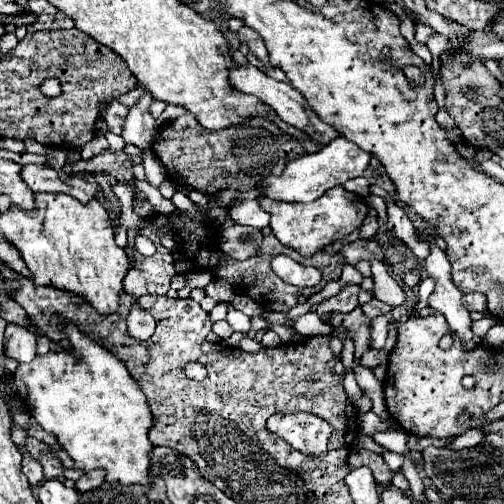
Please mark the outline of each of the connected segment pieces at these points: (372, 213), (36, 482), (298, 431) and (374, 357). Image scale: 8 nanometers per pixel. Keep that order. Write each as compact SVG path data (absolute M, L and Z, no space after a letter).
M370 206L363 227L360 229L360 239L371 239L374 237L378 229L377 212Z
M24 454L24 464L22 464L22 472L30 478L32 486L40 486L42 484L42 466L38 460L28 458L28 454Z
M274 414L268 418L266 428L286 440L294 450L316 456L326 454L326 440L332 428L326 420L314 414Z
M368 348L368 350L364 352L360 364L362 364L364 368L374 368L374 366L386 362L386 358L388 358L386 350L374 350L374 348Z

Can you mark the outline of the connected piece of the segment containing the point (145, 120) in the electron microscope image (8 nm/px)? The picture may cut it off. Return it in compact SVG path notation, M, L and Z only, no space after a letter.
M144 92L140 102L130 108L130 114L126 118L124 132L122 132L122 138L126 144L134 144L138 148L152 146L152 142L160 130L160 124L148 112L150 102L152 102L152 94Z

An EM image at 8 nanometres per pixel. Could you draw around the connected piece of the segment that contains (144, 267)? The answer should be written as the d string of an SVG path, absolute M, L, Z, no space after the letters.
M164 246L150 258L134 252L134 264L124 278L124 292L134 298L146 294L166 294L174 274L174 256Z

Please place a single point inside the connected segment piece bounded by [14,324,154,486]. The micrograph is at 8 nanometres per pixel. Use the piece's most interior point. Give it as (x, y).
(84, 396)

